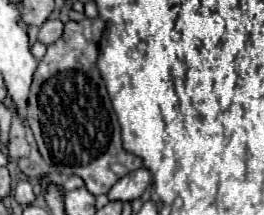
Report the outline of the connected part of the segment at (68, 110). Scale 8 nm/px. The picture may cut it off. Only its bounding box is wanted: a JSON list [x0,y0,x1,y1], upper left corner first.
[26,18,142,194]

